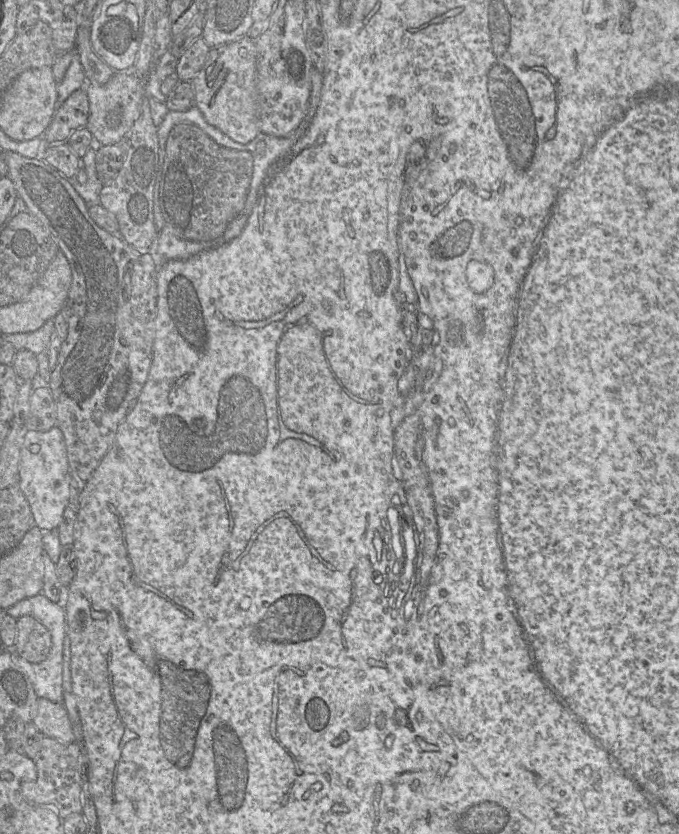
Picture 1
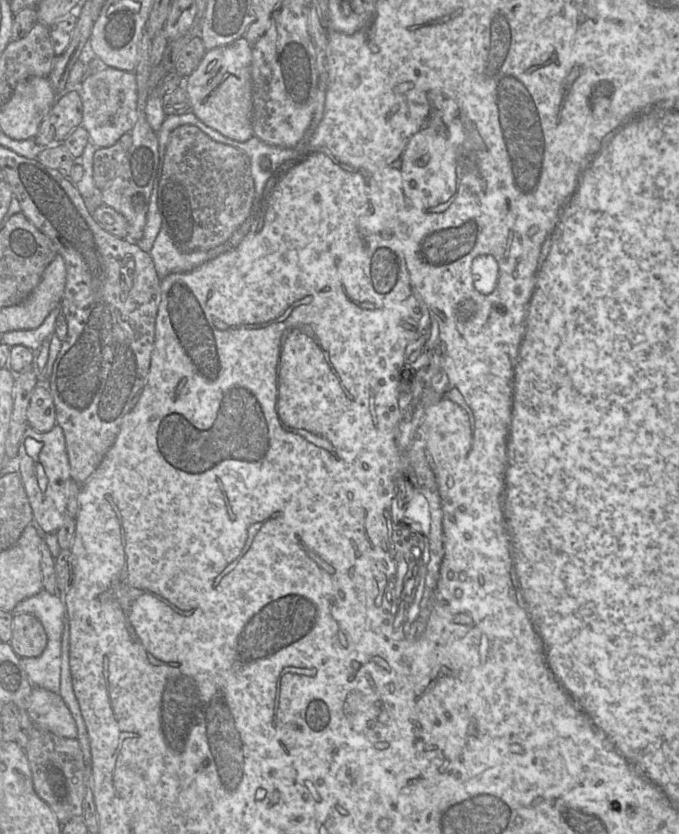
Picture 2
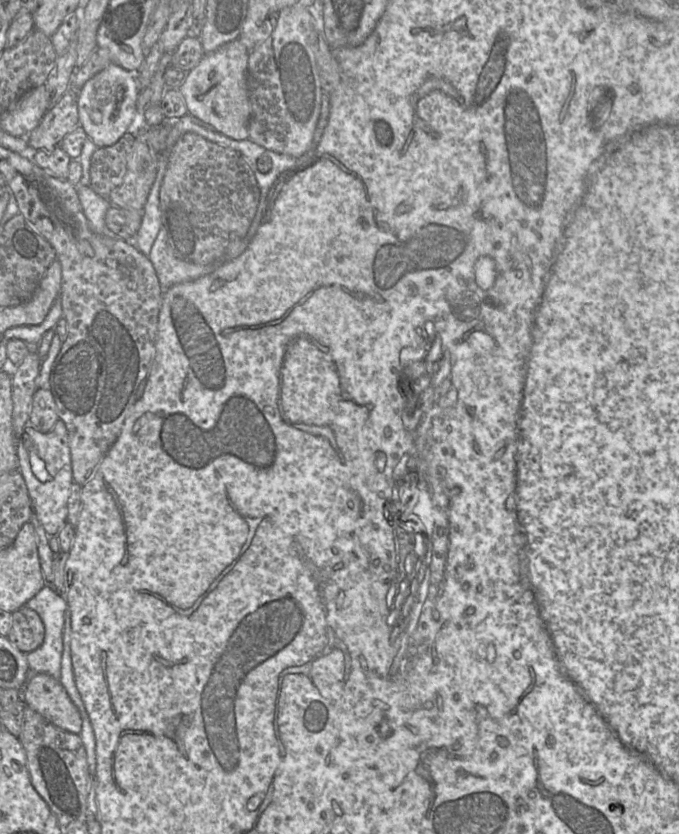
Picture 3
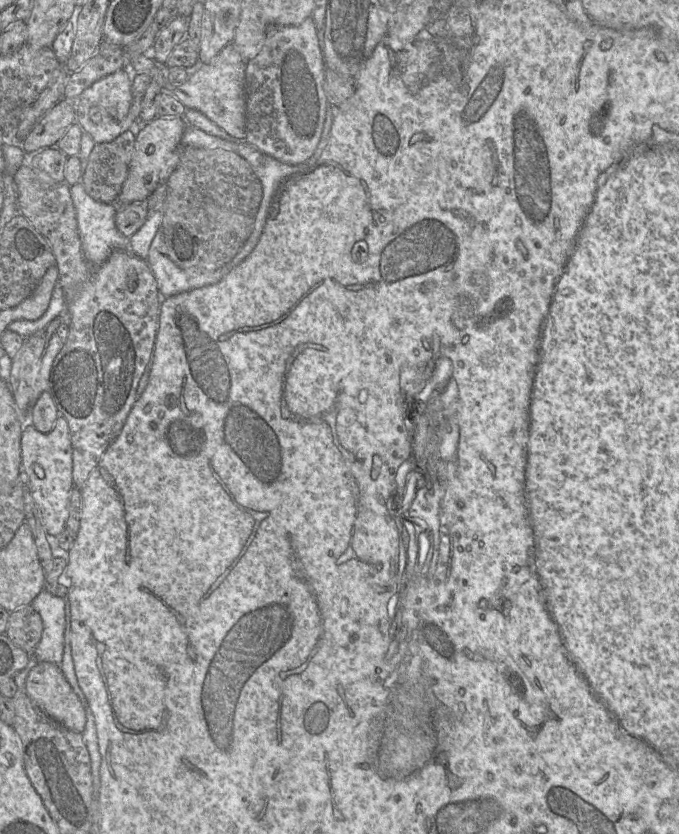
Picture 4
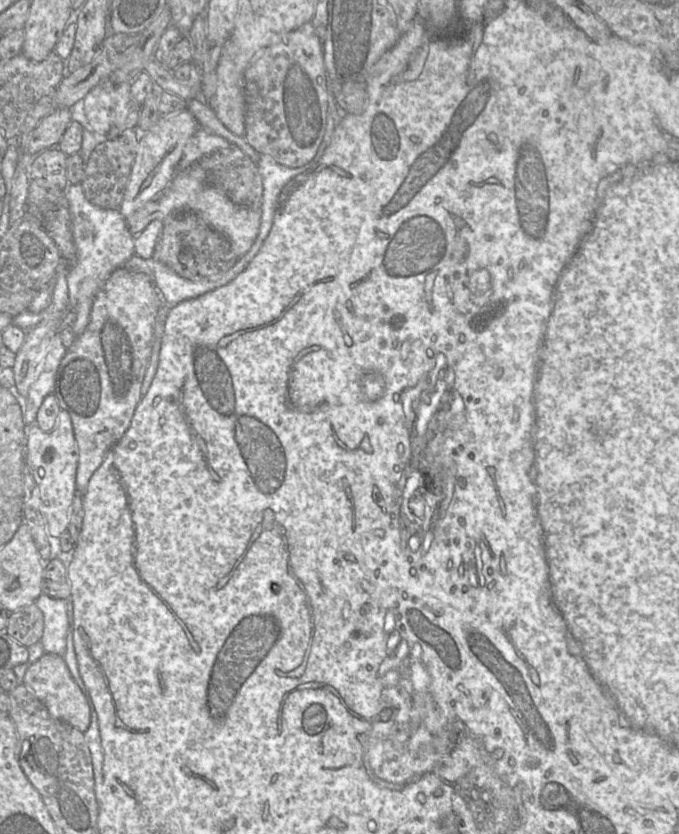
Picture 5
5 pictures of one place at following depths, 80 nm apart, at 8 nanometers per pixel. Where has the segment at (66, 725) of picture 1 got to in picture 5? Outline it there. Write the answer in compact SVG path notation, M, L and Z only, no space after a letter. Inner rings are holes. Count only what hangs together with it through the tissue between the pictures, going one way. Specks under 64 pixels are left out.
M45 652L26 670L23 684L43 703L53 718L72 725L82 733L88 729L91 721L90 705L62 656Z

